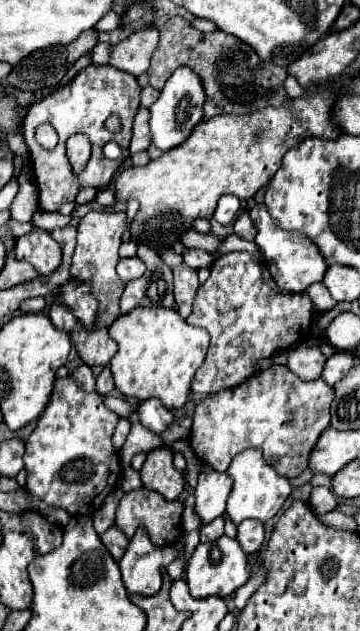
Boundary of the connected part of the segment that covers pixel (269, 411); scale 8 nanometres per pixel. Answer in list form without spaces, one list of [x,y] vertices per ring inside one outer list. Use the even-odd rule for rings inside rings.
[[[271,365],[233,389],[207,395],[195,407],[189,445],[195,451],[195,457],[215,471],[227,471],[237,453],[255,447],[263,451],[265,461],[275,467],[279,475],[293,479],[307,469],[317,439],[329,427],[331,401],[333,387],[321,377],[301,381],[289,367]]]

